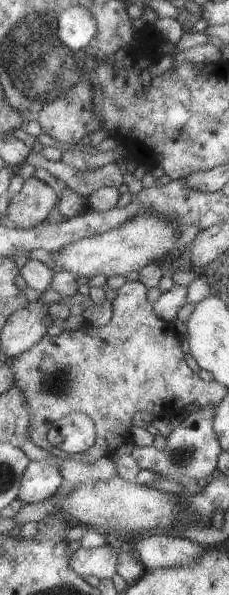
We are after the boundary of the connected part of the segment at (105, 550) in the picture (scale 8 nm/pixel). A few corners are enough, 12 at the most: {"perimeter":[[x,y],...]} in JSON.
{"perimeter":[[108,543],[79,547],[69,564],[82,577],[110,579],[117,552]]}

